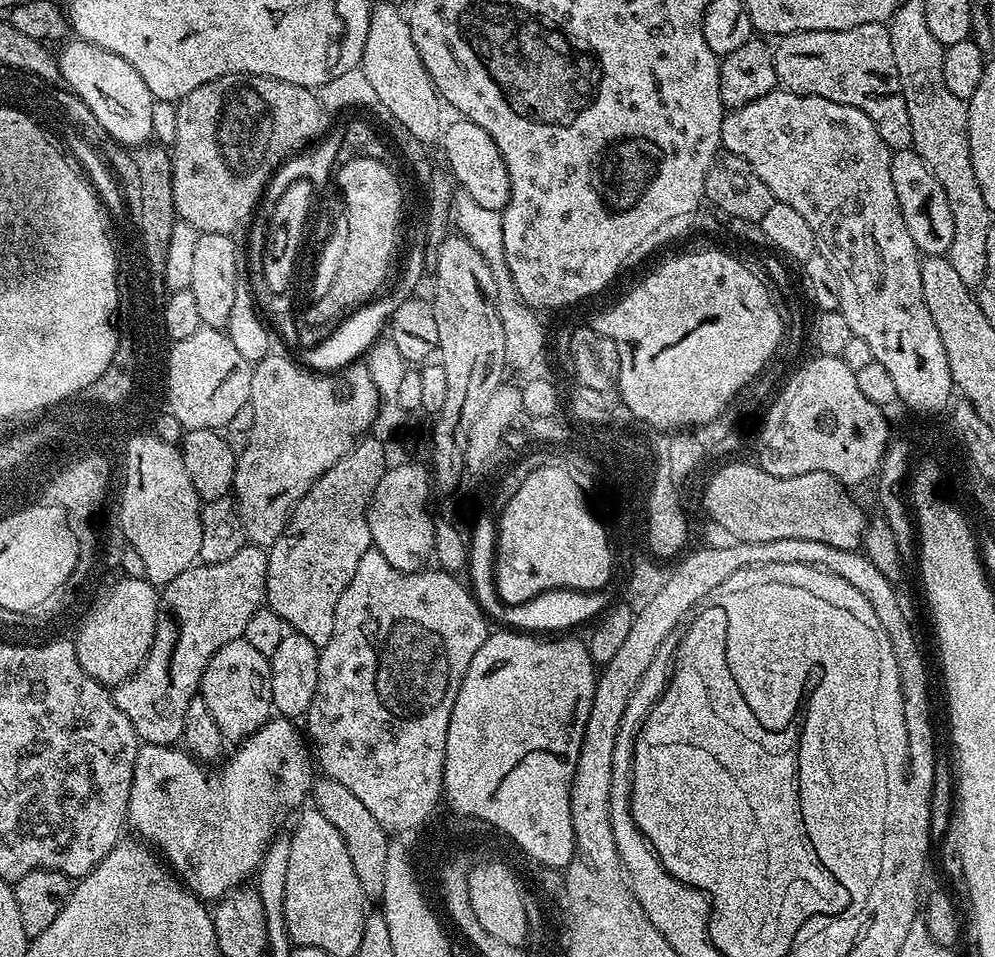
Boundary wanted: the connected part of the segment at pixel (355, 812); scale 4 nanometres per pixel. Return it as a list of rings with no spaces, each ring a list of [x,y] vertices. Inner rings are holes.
[[[322,776],[314,783],[310,793],[313,807],[343,835],[354,872],[358,875],[359,886],[368,898],[378,898],[385,888],[386,855],[389,833],[375,821],[370,810],[346,786]]]

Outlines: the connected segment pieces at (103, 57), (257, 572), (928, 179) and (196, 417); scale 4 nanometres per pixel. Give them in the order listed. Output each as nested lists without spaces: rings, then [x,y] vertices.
[[[79,38],[70,40],[58,52],[63,83],[93,112],[94,118],[115,143],[127,146],[147,145],[153,139],[152,123],[156,120],[157,105],[150,86],[142,82],[142,74],[138,74],[138,70],[134,70],[126,58],[110,50],[87,44]]]
[[[248,542],[234,558],[217,564],[197,563],[163,585],[150,654],[131,678],[111,689],[112,701],[130,718],[143,743],[172,746],[183,737],[186,706],[190,706],[190,698],[198,695],[200,679],[210,658],[226,642],[241,639],[250,614],[265,603],[267,569],[267,551]]]
[[[897,148],[892,152],[890,162],[890,182],[894,182],[894,194],[898,194],[898,206],[902,210],[902,222],[906,222],[906,230],[910,230],[910,238],[914,238],[917,253],[924,256],[942,256],[950,250],[950,242],[954,240],[954,214],[950,214],[950,204],[946,202],[946,192],[930,174],[926,162],[912,148]]]
[[[201,327],[190,334],[190,338],[175,341],[167,349],[166,361],[168,375],[166,381],[166,404],[178,418],[178,422],[186,430],[189,428],[223,429],[224,425],[242,410],[242,406],[250,401],[250,382],[252,381],[253,365],[235,349],[234,342],[227,331],[218,328]]]

